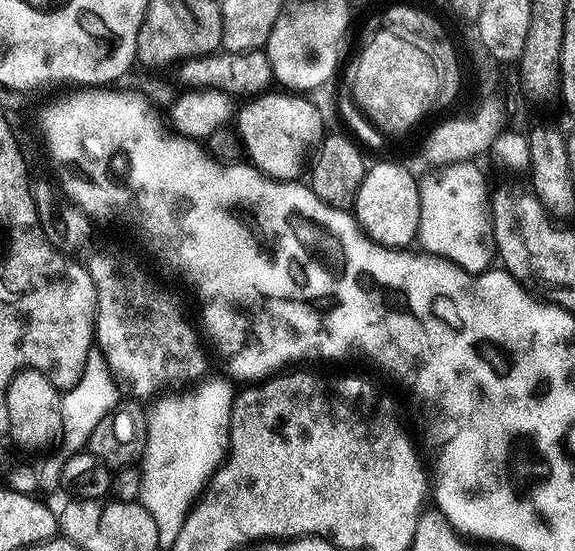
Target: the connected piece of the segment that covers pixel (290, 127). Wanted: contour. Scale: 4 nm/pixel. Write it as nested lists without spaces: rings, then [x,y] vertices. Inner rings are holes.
[[[269,91],[243,102],[234,117],[234,125],[244,143],[247,160],[261,173],[276,181],[294,181],[305,172],[310,154],[324,140],[324,117],[320,109],[304,95],[292,91]]]

